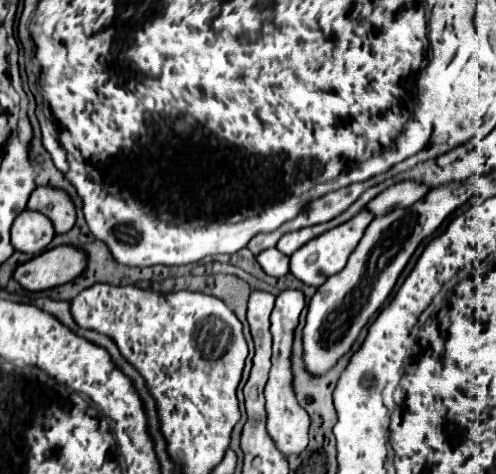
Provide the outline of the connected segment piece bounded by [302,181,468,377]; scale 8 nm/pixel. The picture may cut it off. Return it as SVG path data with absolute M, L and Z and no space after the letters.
M468 181L430 189L408 209L394 209L368 225L362 243L348 259L348 265L336 273L336 277L330 277L310 299L308 317L302 331L302 361L308 373L314 377L328 373L340 361L340 357L350 351L362 327L392 293L392 287L396 285L416 247L422 243L422 239L430 237L454 209L468 201L466 191Z

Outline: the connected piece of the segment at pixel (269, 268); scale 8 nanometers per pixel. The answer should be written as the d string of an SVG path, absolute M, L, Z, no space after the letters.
M266 249L256 259L258 259L260 267L264 269L264 273L268 273L272 277L284 277L288 273L290 259L286 255L282 255L278 249Z

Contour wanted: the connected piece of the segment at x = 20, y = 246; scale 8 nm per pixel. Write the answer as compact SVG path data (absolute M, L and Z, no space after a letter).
M22 211L12 225L12 245L22 253L40 255L52 237L52 223L48 223L48 217L42 217L42 213L36 211Z

